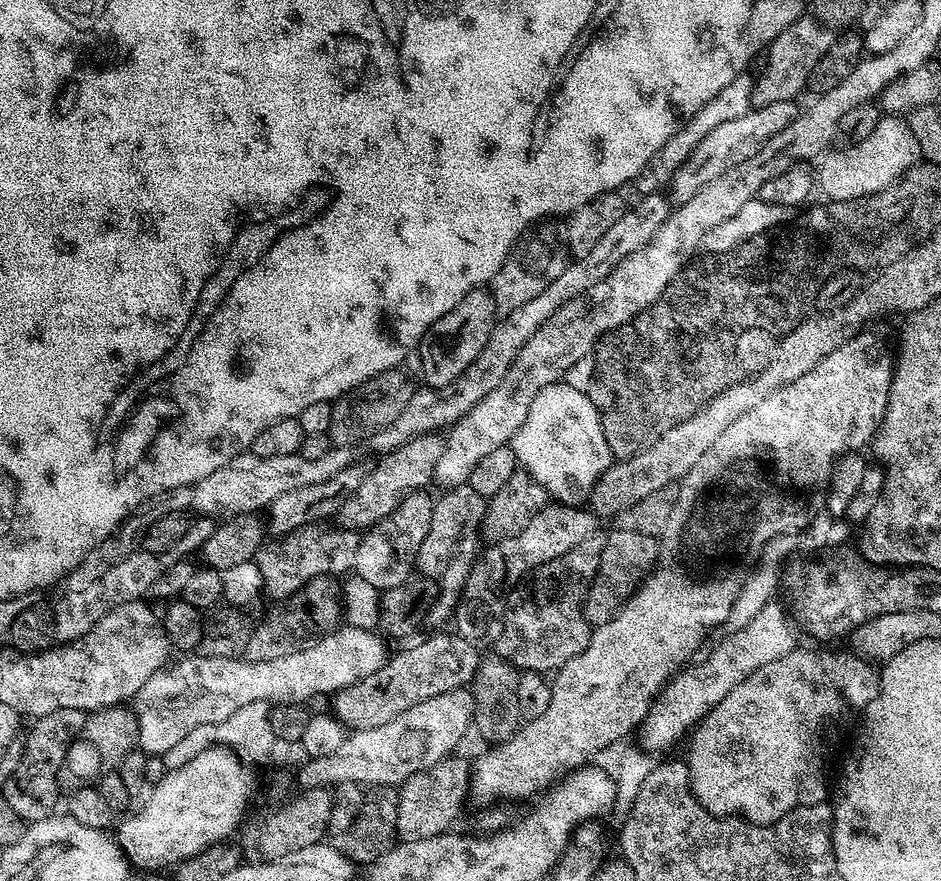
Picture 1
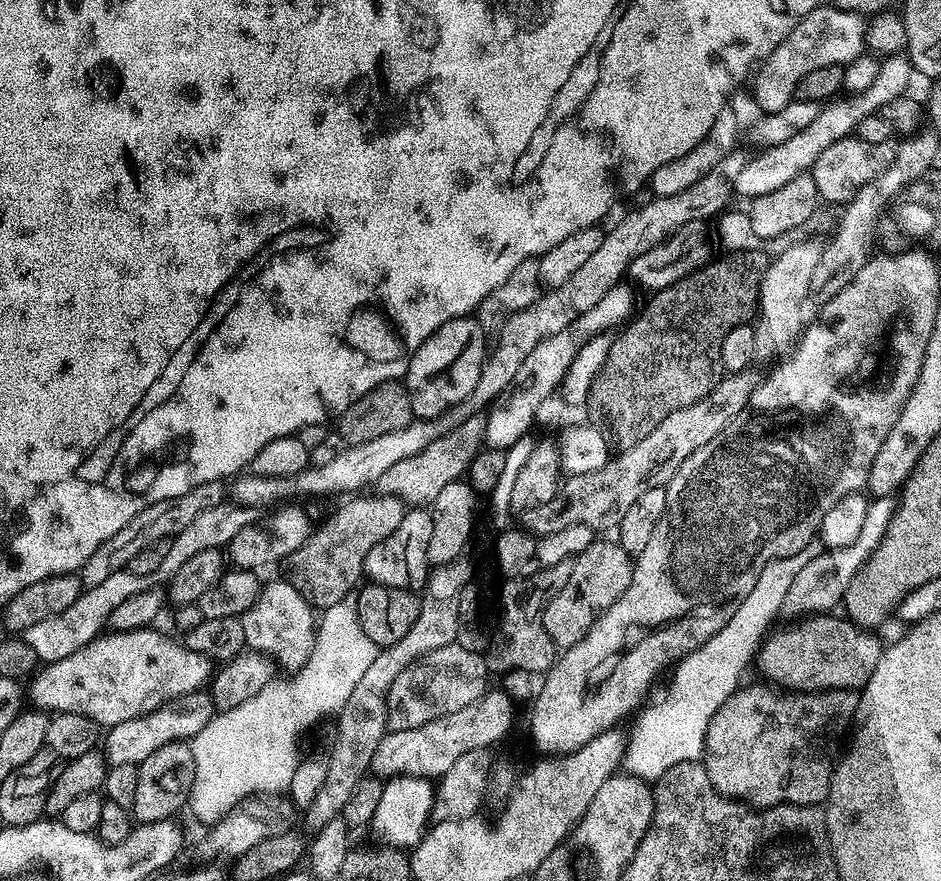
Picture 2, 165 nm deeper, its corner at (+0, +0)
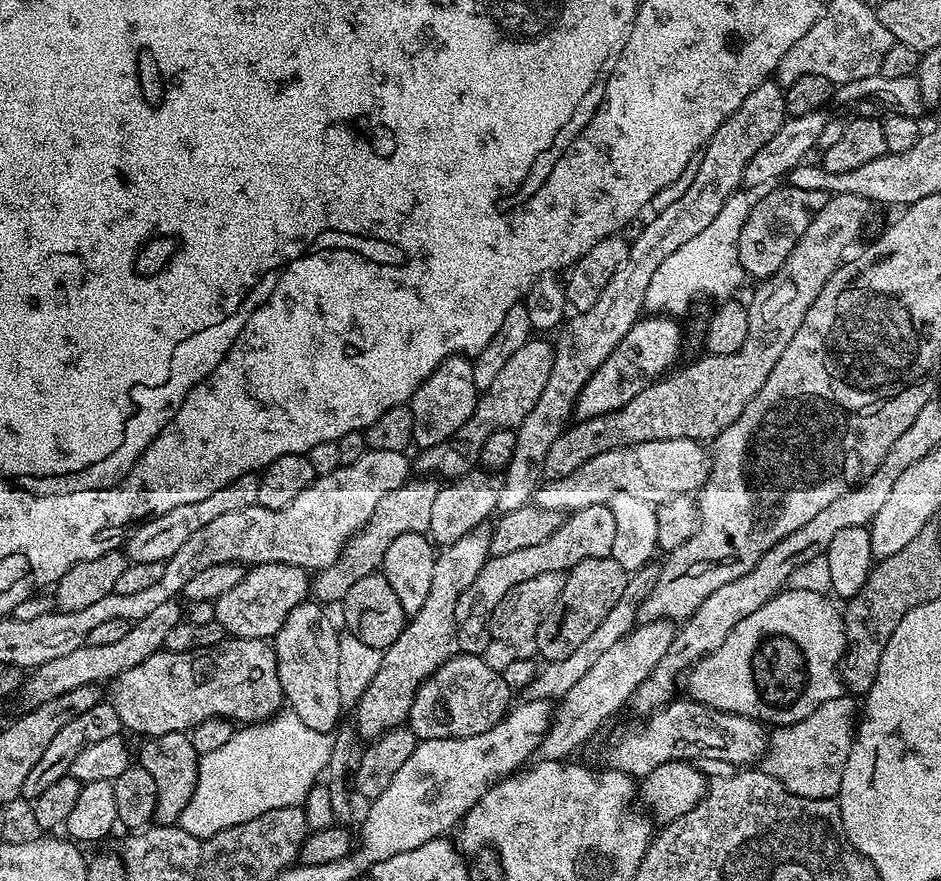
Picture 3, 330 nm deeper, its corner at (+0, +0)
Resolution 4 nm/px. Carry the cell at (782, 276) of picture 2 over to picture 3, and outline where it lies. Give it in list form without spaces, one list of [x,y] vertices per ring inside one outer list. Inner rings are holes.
[[[838,192],[829,195],[826,206],[822,206],[822,210],[810,222],[810,226],[806,226],[806,234],[798,238],[786,262],[782,262],[782,266],[772,276],[767,276],[765,280],[755,285],[756,293],[753,294],[752,301],[747,301],[746,304],[750,330],[746,330],[746,342],[742,342],[742,350],[729,356],[704,354],[701,360],[694,361],[685,372],[680,372],[677,376],[669,375],[667,378],[660,378],[649,384],[646,390],[642,390],[642,394],[626,402],[624,408],[617,408],[611,415],[573,423],[573,428],[565,427],[561,433],[564,440],[580,440],[580,444],[572,444],[572,452],[552,452],[552,460],[543,460],[542,464],[552,464],[552,472],[560,472],[560,468],[564,468],[568,460],[572,460],[572,464],[579,468],[590,458],[611,450],[617,441],[627,446],[651,440],[677,440],[678,438],[697,442],[715,440],[722,430],[726,430],[726,426],[733,424],[738,414],[742,414],[742,410],[746,410],[746,406],[758,394],[758,390],[766,386],[766,378],[770,378],[770,370],[774,370],[774,362],[782,358],[786,346],[790,346],[794,334],[798,334],[798,326],[802,326],[806,318],[806,310],[814,306],[814,298],[822,294],[822,286],[826,286],[826,282],[836,273],[836,269],[845,259],[844,251],[859,234],[860,227],[864,224],[864,211],[868,207],[870,207],[870,201],[858,194]]]

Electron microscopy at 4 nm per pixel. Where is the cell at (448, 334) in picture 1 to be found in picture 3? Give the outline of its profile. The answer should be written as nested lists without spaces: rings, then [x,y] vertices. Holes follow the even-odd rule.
[[[467,355],[447,356],[432,373],[417,386],[412,396],[412,444],[427,450],[446,444],[457,430],[474,414],[478,389],[474,386],[472,360]]]

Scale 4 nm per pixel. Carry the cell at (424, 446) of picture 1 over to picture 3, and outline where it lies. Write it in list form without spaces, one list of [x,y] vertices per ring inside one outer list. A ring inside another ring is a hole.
[[[529,338],[522,350],[518,350],[518,354],[514,354],[514,358],[510,358],[502,370],[498,370],[494,382],[483,389],[482,395],[477,399],[474,414],[457,430],[456,435],[446,444],[427,449],[428,464],[437,472],[437,477],[445,476],[443,479],[448,482],[467,477],[464,475],[467,474],[468,467],[474,464],[474,458],[479,457],[482,442],[486,442],[486,438],[495,432],[516,430],[523,418],[530,414],[551,370],[553,345],[544,340],[547,339]]]

